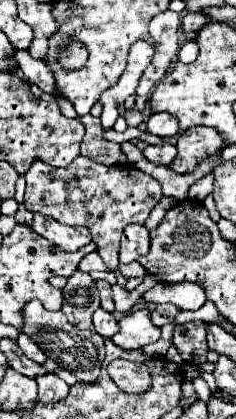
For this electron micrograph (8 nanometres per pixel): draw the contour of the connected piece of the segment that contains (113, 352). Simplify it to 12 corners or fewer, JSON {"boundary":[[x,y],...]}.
{"boundary":[[109,338],[105,340],[107,358],[103,364],[113,362],[115,358],[139,360],[141,350],[129,352],[117,348]]}

